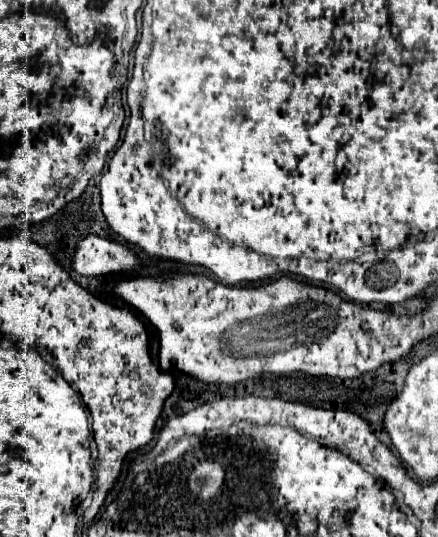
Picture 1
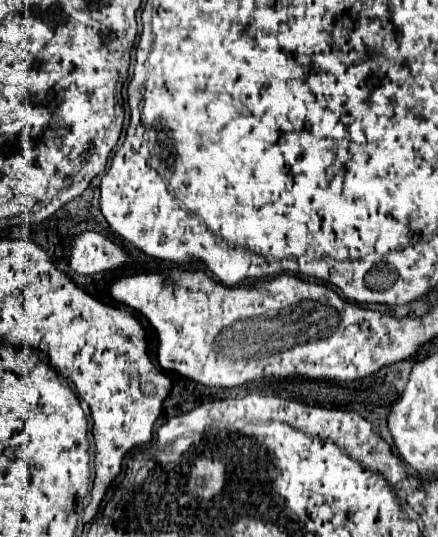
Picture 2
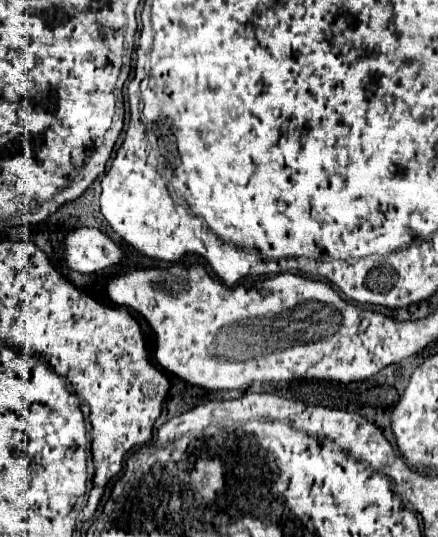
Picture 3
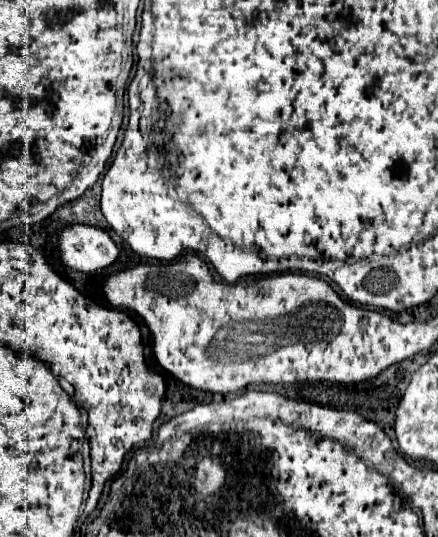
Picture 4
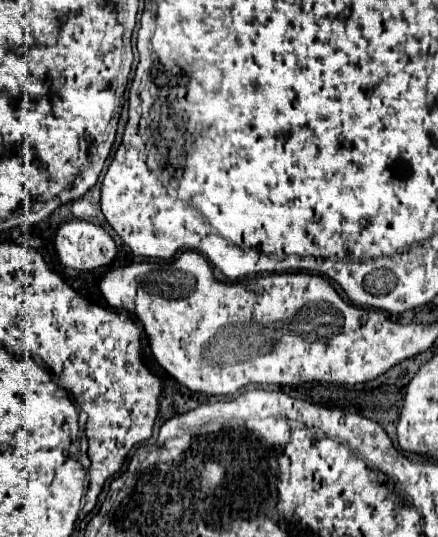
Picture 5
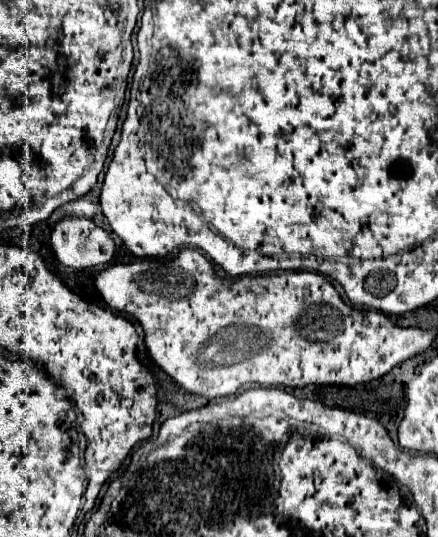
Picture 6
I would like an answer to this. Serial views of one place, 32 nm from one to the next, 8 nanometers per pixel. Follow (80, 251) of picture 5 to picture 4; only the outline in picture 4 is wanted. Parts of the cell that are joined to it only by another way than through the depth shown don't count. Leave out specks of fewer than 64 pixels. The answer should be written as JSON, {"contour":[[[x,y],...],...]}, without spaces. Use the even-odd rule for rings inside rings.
{"contour":[[[74,224],[62,230],[60,250],[66,266],[86,274],[110,266],[120,254],[104,230],[84,224]]]}

